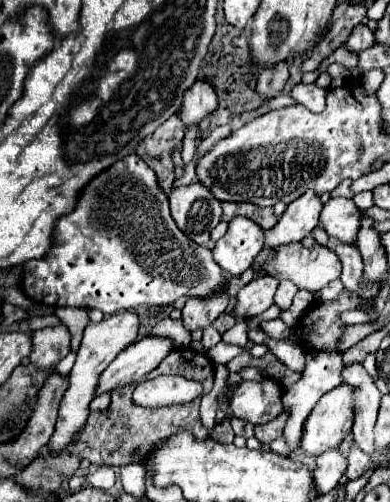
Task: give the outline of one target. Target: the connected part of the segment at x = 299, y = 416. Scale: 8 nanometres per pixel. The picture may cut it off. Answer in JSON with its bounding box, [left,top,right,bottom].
[283,352,345,450]

